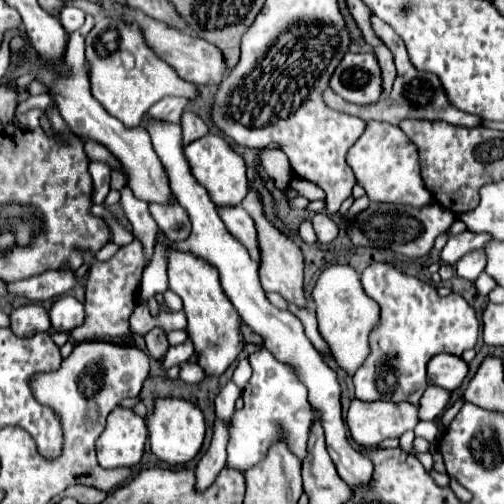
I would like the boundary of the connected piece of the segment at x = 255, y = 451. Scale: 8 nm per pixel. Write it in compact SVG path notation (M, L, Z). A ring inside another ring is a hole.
M259 348L257 352L249 354L249 364L253 368L253 376L243 390L245 406L237 410L231 418L231 434L227 444L227 468L245 474L249 468L259 464L265 456L269 446L275 440L285 440L289 450L303 462L307 456L307 440L311 426L315 422L315 412L307 402L307 388L295 380L295 374L287 364L279 364L267 348Z

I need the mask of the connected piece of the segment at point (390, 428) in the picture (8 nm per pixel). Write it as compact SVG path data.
M353 400L347 412L351 438L363 448L375 448L385 438L399 438L419 422L419 404Z

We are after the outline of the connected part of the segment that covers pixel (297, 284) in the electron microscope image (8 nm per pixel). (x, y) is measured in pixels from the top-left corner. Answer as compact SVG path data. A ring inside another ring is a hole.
M249 190L249 194L245 196L245 200L241 202L241 206L251 214L251 218L257 224L257 234L259 234L259 244L261 244L261 284L265 292L277 292L281 294L289 304L295 304L299 308L303 308L307 304L305 292L303 292L303 254L299 250L299 246L289 240L287 236L283 236L277 228L273 228L267 218L263 216L263 206L261 206L261 198L255 190Z

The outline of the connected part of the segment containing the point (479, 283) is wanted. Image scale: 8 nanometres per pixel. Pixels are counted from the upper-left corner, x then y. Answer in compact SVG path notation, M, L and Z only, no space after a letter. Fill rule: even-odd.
M481 272L481 276L475 280L475 286L481 296L487 296L497 286L497 282L491 276L487 276L487 272Z

